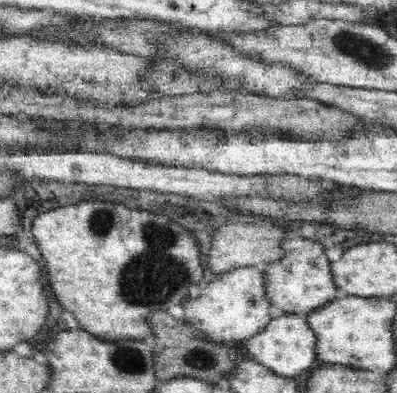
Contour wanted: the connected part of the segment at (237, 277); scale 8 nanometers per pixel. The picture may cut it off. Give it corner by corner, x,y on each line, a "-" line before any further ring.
261,266
240,267
216,275
197,299
186,297
183,302
184,323
193,332
212,342
245,341
260,333
271,321
270,304
264,294
265,283

